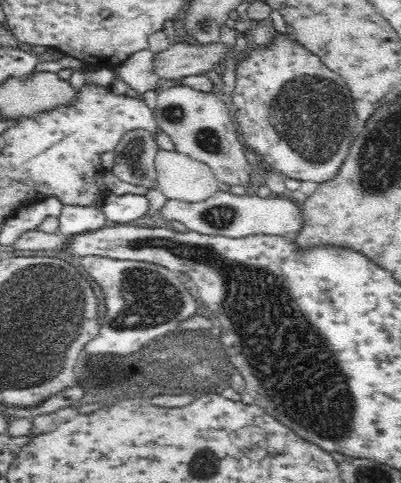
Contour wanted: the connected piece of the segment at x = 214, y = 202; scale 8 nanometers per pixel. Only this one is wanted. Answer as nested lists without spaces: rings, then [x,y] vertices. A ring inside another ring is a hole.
[[[218,192],[205,201],[198,203],[181,202],[170,199],[160,210],[161,216],[172,221],[179,221],[188,229],[211,236],[225,236],[233,239],[257,235],[269,235],[290,238],[299,229],[297,201],[293,197],[235,194]]]

